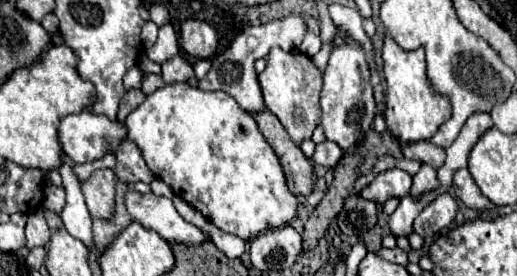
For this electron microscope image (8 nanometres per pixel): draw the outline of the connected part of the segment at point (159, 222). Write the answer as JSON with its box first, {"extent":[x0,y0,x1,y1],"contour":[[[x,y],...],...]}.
{"extent":[126,191,210,247],"contour":[[[128,191],[126,207],[134,221],[138,221],[148,231],[162,235],[168,243],[184,243],[188,247],[194,247],[210,241],[210,235],[206,231],[180,217],[172,199],[168,197],[156,197],[154,193],[140,195],[138,191]]]}

